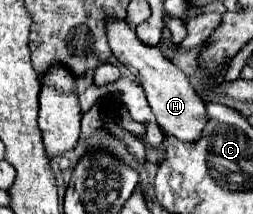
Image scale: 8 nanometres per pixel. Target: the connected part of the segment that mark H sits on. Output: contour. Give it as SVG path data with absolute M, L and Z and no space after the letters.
M107 16L105 18L105 28L107 28L107 40L109 40L113 56L121 64L125 64L131 70L133 76L139 78L141 86L145 88L147 102L149 102L149 106L151 106L161 130L165 134L173 134L175 138L181 138L183 142L195 142L201 136L201 130L203 130L203 126L207 122L207 114L205 114L203 100L199 98L195 88L189 84L187 76L173 62L169 62L161 54L159 48L145 46L137 38L135 30L131 30L125 20Z

